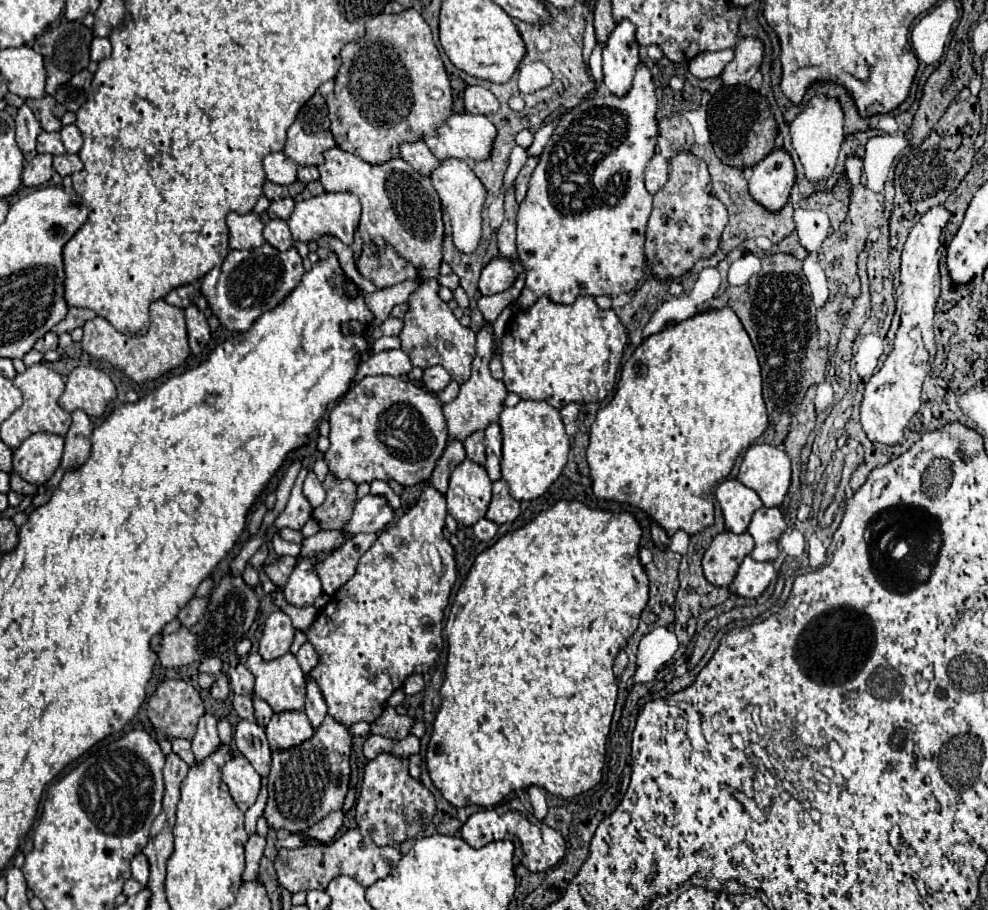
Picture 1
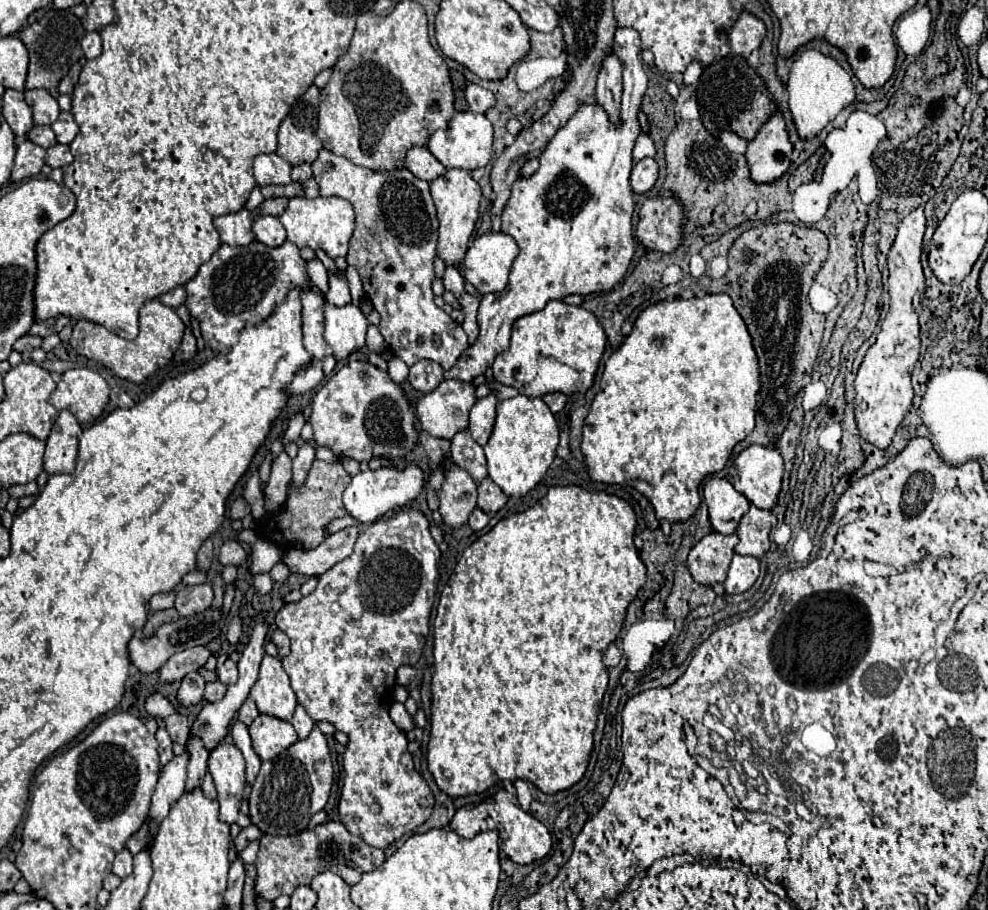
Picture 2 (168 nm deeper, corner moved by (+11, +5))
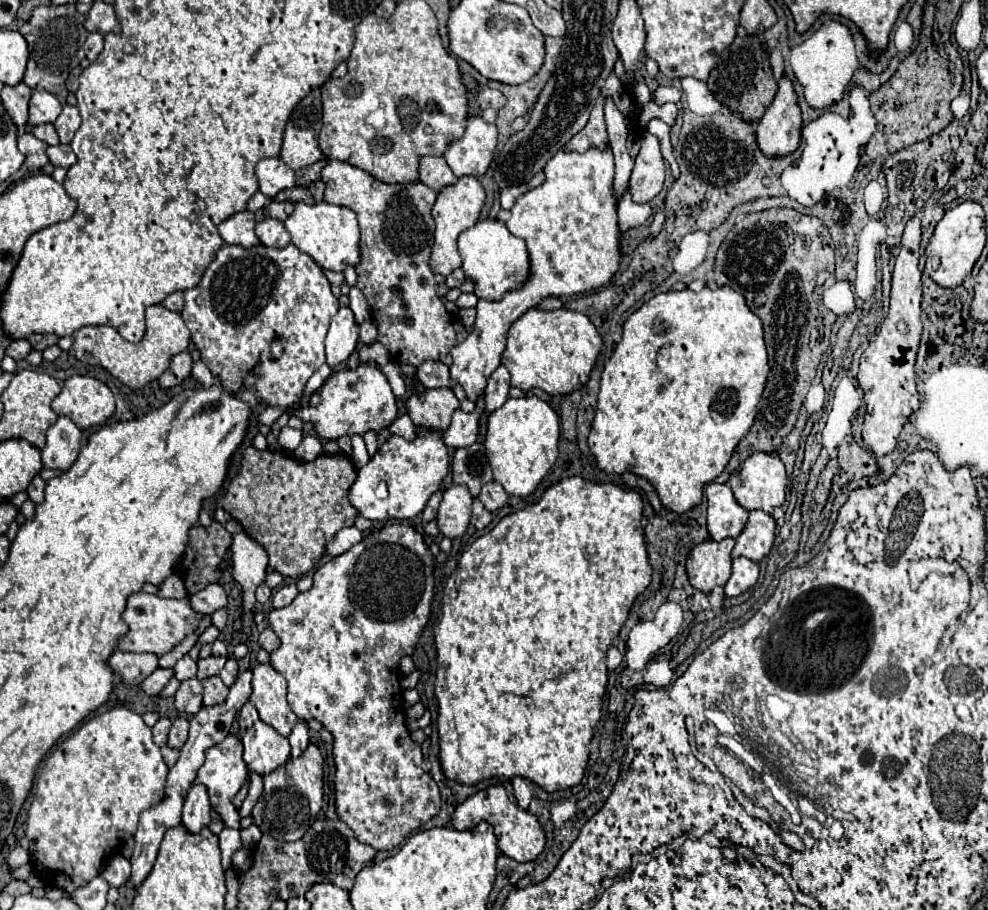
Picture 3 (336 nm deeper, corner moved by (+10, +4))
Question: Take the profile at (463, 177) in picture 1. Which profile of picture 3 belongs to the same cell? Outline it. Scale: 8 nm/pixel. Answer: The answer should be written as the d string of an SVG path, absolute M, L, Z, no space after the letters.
M461 176L457 184L451 184L439 192L437 202L433 206L435 242L433 242L431 256L429 256L429 266L435 274L449 276L455 268L461 268L461 256L457 252L457 236L479 220L483 204L485 204L485 190L475 176Z

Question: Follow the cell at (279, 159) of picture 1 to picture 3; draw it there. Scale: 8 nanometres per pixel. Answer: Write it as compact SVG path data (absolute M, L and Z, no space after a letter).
M263 158L257 164L259 190L267 198L275 198L281 190L295 186L295 172L281 158Z

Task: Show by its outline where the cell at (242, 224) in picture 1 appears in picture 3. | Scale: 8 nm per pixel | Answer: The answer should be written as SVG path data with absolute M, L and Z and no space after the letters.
M249 210L237 212L219 226L219 234L225 240L225 244L235 244L243 248L251 248L259 244L259 238L255 236L255 216Z

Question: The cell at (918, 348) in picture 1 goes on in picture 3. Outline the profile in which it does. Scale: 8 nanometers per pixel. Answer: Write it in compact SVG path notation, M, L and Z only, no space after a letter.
M915 216L905 226L903 240L901 240L901 252L893 268L893 286L890 291L890 308L887 318L883 320L877 338L863 352L859 374L857 374L859 386L865 392L865 402L867 402L867 414L863 422L863 440L873 450L875 456L885 456L895 450L897 436L903 424L907 422L907 416L911 416L919 408L919 392L915 388L915 358L917 358L917 348L919 348L919 338L921 338L921 270L917 268L919 246L921 246L921 220Z

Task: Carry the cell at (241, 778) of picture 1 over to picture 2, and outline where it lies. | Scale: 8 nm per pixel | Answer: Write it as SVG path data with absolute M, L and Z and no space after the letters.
M220 743L214 751L210 751L208 771L216 783L220 819L226 823L236 823L236 817L240 815L238 807L246 787L246 767L240 749L232 743Z

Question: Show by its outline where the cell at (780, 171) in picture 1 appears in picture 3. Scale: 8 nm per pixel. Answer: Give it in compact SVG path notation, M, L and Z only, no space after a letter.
M783 76L779 80L779 90L757 124L759 148L767 156L785 156L797 150L801 140L801 110L797 104L797 94L793 82Z

